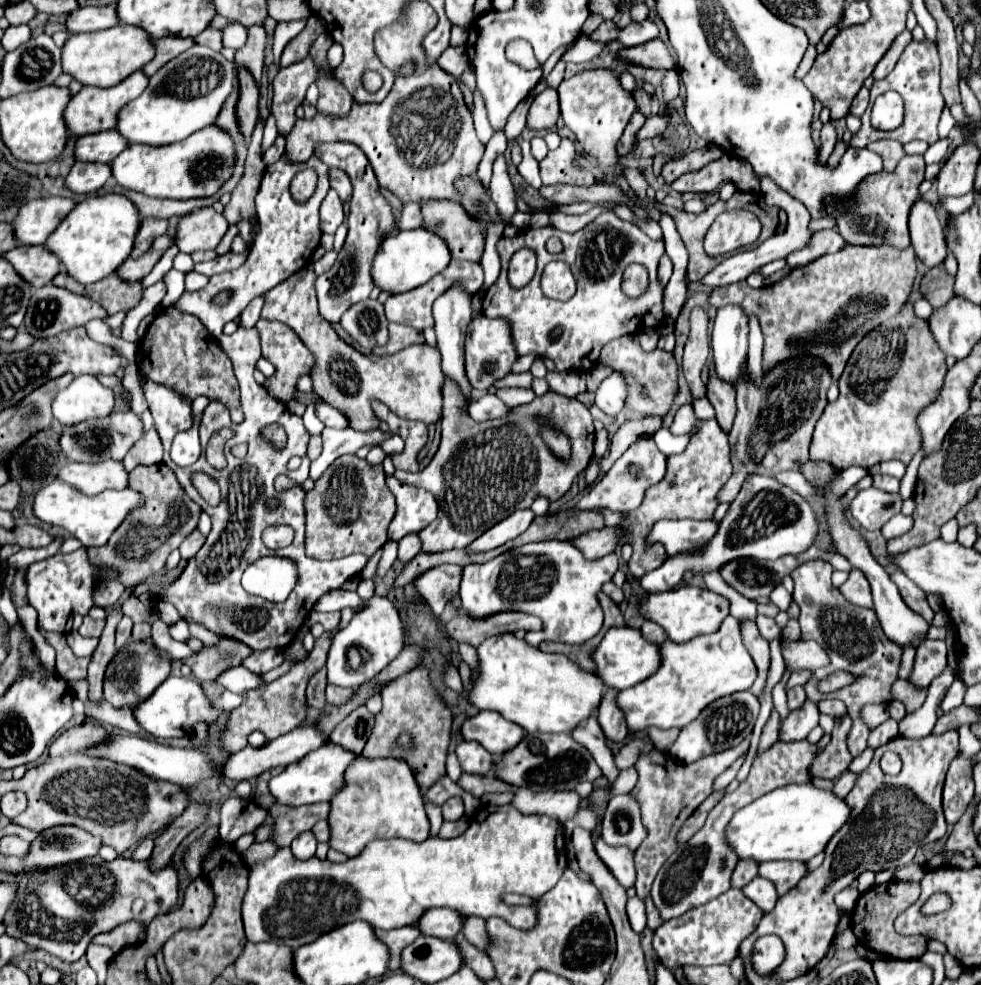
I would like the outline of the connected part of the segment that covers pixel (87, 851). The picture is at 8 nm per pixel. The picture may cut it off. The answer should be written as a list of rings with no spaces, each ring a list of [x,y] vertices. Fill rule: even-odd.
[[[58,826],[44,830],[40,838],[32,842],[32,852],[24,858],[26,868],[44,866],[52,868],[64,862],[96,856],[100,850],[100,838],[78,830],[76,826]]]

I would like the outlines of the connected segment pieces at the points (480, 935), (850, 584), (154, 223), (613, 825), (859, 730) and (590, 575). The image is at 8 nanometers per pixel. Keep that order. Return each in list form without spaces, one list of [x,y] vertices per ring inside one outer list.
[[[476,916],[464,918],[462,932],[466,934],[470,942],[476,942],[484,950],[484,920],[482,918],[476,918]]]
[[[852,568],[850,576],[846,580],[846,584],[840,586],[840,592],[856,606],[864,606],[864,608],[872,608],[872,594],[870,594],[870,584],[866,580],[866,576]]]
[[[142,218],[140,220],[140,230],[136,234],[136,240],[134,240],[134,248],[132,248],[132,258],[138,258],[140,254],[144,254],[150,244],[154,242],[154,238],[158,238],[160,234],[164,234],[168,228],[168,222],[160,222],[158,218]]]
[[[622,794],[612,798],[608,804],[604,822],[602,822],[602,838],[610,846],[630,846],[636,850],[644,838],[644,824],[640,820],[640,804],[632,794]]]
[[[854,722],[850,736],[848,736],[848,748],[852,752],[852,756],[858,756],[864,748],[866,748],[866,740],[868,740],[868,730],[864,730],[864,726],[860,726],[860,722]]]
[[[544,540],[544,542],[532,542],[532,544],[524,544],[524,546],[518,546],[518,548],[512,548],[512,550],[506,550],[504,554],[496,556],[494,560],[486,562],[486,564],[468,564],[464,568],[464,578],[462,578],[462,584],[460,584],[460,598],[462,598],[462,606],[468,610],[468,614],[472,616],[488,616],[488,614],[496,614],[500,610],[516,610],[516,612],[526,612],[526,614],[534,614],[542,620],[542,630],[538,632],[528,632],[525,635],[524,640],[532,646],[538,646],[538,644],[545,640],[556,640],[556,642],[568,642],[568,644],[580,644],[580,642],[586,642],[588,638],[596,636],[598,630],[602,628],[602,610],[600,610],[600,604],[598,604],[598,598],[596,594],[600,592],[602,584],[604,582],[610,582],[612,576],[616,574],[618,570],[618,556],[616,554],[606,554],[598,560],[586,560],[580,550],[576,550],[576,546],[572,546],[572,542],[560,542],[560,540]]]

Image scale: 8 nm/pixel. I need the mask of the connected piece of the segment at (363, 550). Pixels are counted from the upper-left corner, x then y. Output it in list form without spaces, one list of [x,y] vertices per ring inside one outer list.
[[[352,454],[334,460],[304,498],[306,554],[316,560],[334,560],[354,552],[370,558],[378,552],[388,540],[386,530],[396,512],[394,494],[384,480],[382,466],[372,466]]]

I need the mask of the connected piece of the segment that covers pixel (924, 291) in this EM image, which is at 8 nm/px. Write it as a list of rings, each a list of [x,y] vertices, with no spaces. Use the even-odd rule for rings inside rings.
[[[932,268],[920,282],[920,294],[934,306],[940,308],[952,298],[954,278],[944,268]]]

